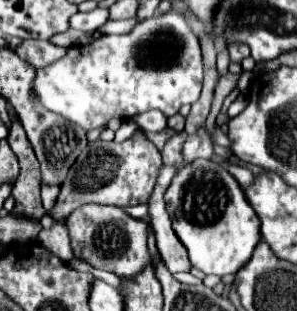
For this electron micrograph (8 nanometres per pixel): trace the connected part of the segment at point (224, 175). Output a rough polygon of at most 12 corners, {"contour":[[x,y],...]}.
{"contour":[[196,159],[166,191],[190,263],[232,275],[260,219],[224,163]]}

